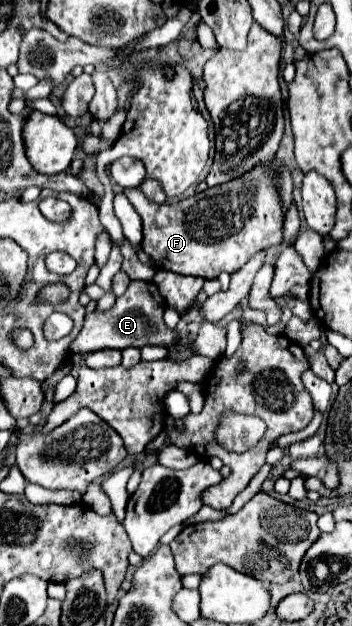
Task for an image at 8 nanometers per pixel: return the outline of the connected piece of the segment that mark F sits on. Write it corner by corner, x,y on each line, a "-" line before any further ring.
266,162
256,164
240,178
174,204
154,204
140,190
132,188
124,190
124,194
142,218
142,248
158,270
192,274
206,280
218,278
220,272
236,272
256,252
284,238
282,190
276,184
276,174
266,168

